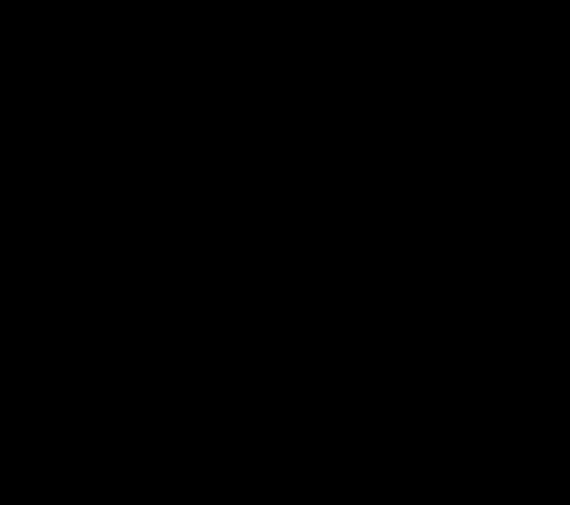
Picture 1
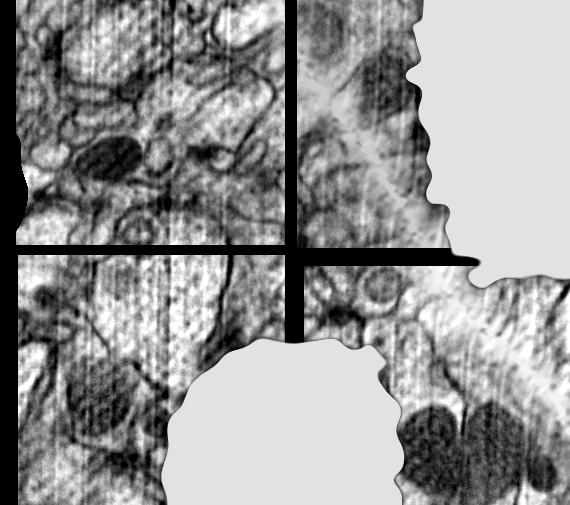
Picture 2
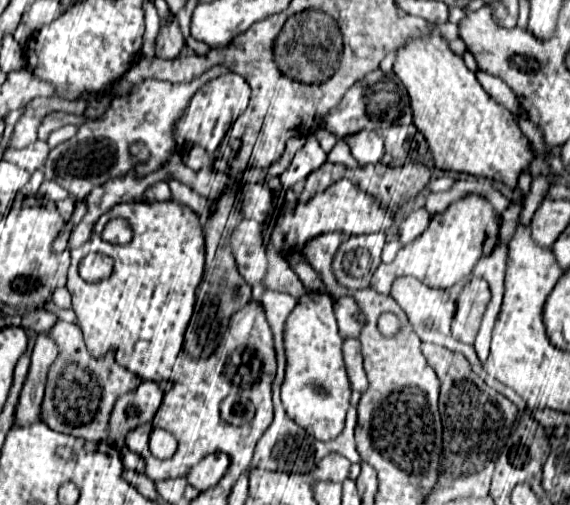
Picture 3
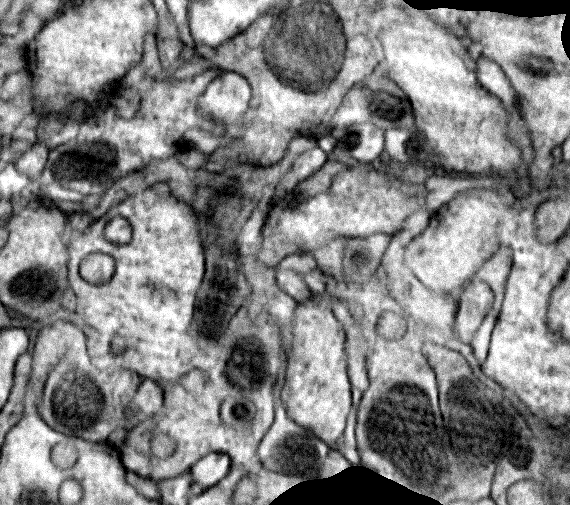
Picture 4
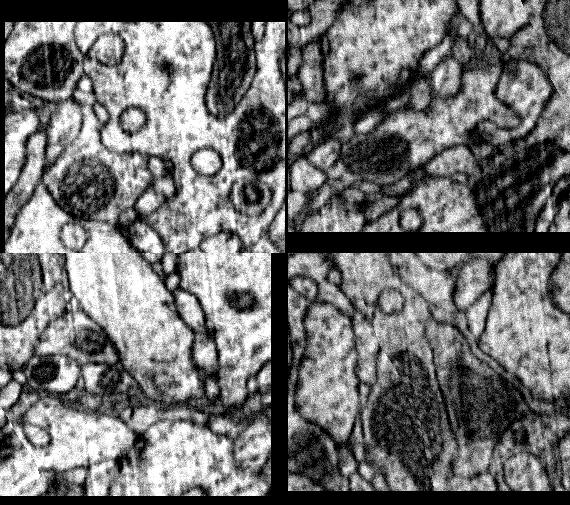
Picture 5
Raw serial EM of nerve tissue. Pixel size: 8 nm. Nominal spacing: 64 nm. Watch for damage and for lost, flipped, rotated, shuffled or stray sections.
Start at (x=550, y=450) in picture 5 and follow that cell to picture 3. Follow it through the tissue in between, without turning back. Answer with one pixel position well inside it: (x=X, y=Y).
(x=521, y=462)

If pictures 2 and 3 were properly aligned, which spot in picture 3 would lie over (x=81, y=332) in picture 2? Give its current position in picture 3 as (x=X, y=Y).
(x=57, y=320)

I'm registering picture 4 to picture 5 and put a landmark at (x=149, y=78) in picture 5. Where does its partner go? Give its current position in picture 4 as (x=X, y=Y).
(x=139, y=298)

